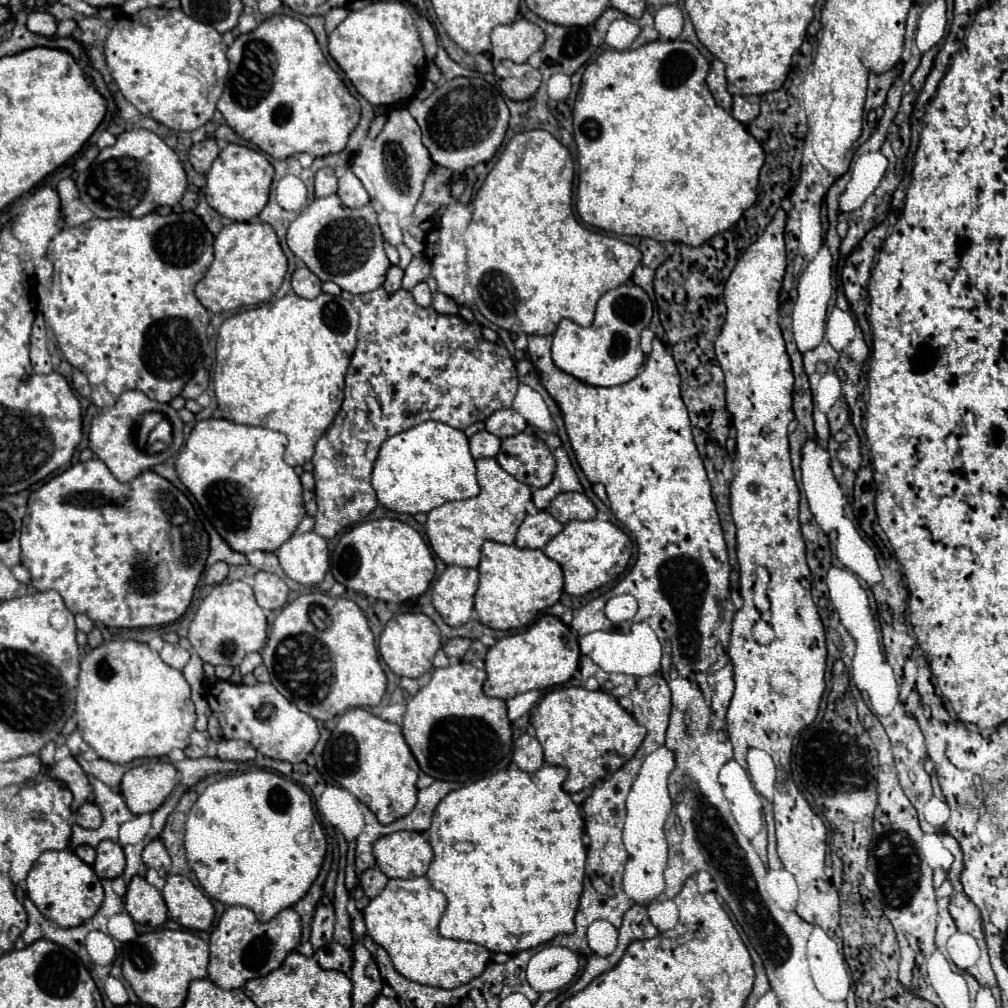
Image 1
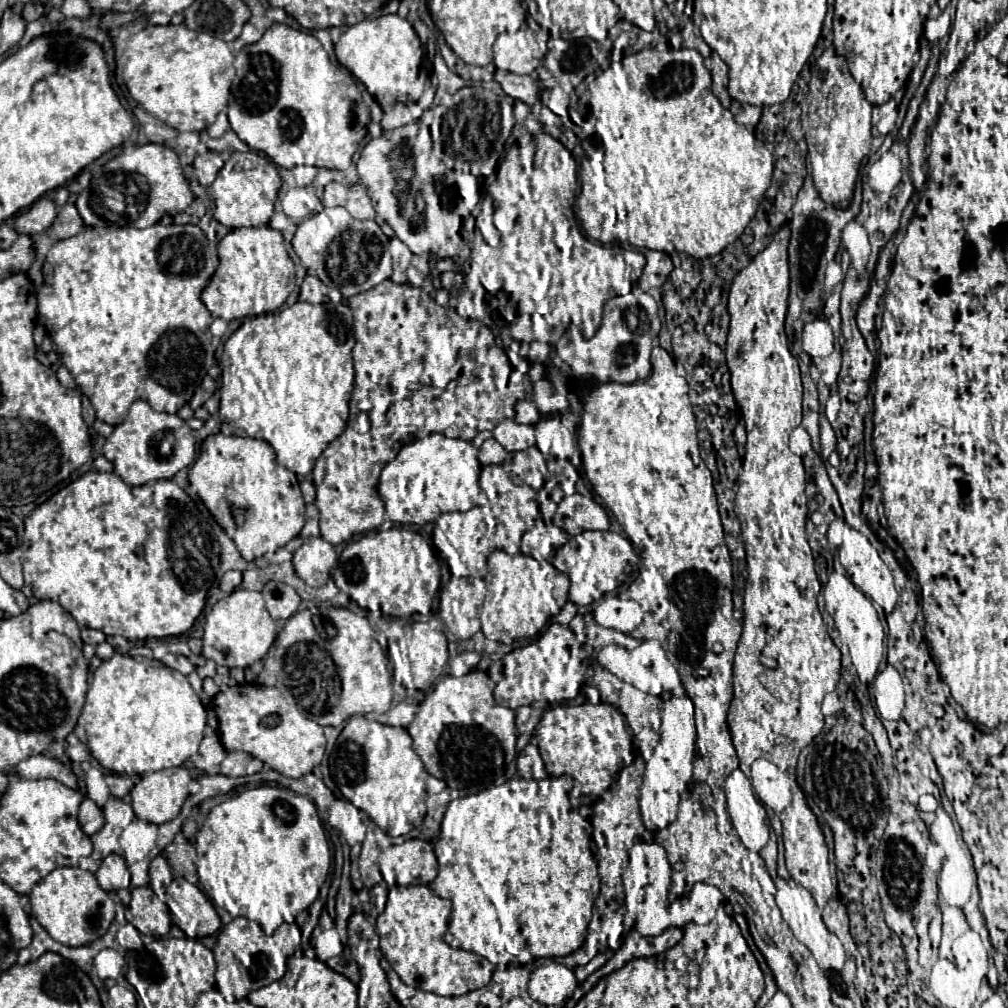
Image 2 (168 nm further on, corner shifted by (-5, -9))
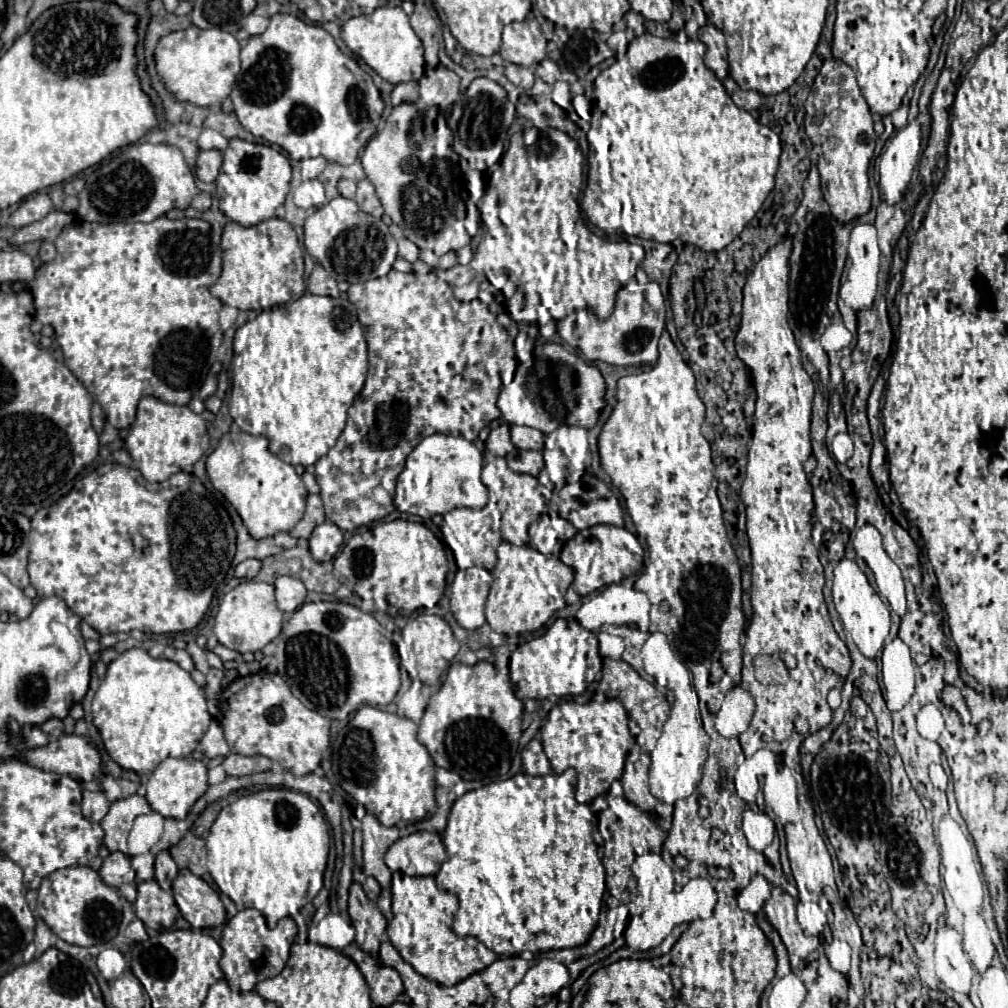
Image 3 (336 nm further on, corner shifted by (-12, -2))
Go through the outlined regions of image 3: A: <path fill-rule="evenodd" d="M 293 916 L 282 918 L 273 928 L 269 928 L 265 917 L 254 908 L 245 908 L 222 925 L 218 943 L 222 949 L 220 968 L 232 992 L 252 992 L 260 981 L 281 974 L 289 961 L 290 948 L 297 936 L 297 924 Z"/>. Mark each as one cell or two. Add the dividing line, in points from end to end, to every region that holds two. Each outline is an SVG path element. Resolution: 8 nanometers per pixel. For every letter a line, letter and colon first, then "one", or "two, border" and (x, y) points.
A: one

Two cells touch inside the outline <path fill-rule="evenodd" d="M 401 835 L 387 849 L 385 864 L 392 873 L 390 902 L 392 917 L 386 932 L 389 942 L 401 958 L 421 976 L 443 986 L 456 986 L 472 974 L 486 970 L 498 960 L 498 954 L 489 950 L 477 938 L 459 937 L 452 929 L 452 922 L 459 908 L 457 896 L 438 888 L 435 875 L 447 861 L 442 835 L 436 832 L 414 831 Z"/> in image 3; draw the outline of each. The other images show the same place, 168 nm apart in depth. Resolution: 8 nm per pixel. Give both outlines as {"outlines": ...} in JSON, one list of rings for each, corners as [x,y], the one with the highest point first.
{"outlines":[[[[414,831],[401,835],[387,849],[384,857],[390,872],[407,876],[435,876],[447,861],[442,835],[436,832]]],[[[393,872],[391,877],[389,895],[392,904],[392,917],[388,920],[386,932],[389,942],[397,949],[401,958],[405,960],[406,964],[410,964],[417,973],[432,982],[450,987],[470,978],[472,974],[486,970],[495,960],[498,960],[498,954],[489,950],[477,938],[459,937],[453,932],[452,922],[459,908],[459,900],[450,892],[439,889],[434,876],[411,877],[400,872]]]]}

